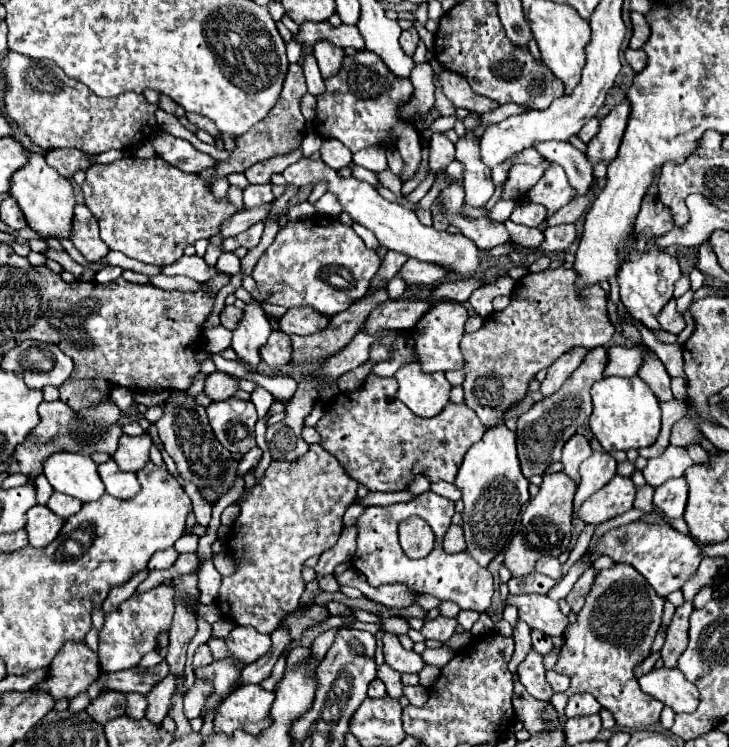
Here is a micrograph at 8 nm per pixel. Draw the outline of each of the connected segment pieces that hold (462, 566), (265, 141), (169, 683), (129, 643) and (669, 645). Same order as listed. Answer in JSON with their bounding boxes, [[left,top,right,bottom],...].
[[352,492,494,612],[200,64,306,182],[146,674,176,724],[98,582,222,672],[662,604,692,668]]

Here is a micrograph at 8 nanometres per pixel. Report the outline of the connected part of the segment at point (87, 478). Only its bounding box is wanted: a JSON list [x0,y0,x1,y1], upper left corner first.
[42,452,104,502]

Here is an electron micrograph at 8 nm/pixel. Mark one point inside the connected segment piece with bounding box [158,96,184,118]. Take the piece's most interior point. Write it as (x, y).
(166, 104)

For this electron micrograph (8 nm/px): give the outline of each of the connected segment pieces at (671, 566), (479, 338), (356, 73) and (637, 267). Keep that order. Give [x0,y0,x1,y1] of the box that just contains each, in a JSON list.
[[548,520,702,600],[460,268,616,428],[316,50,422,182],[618,246,682,332]]

